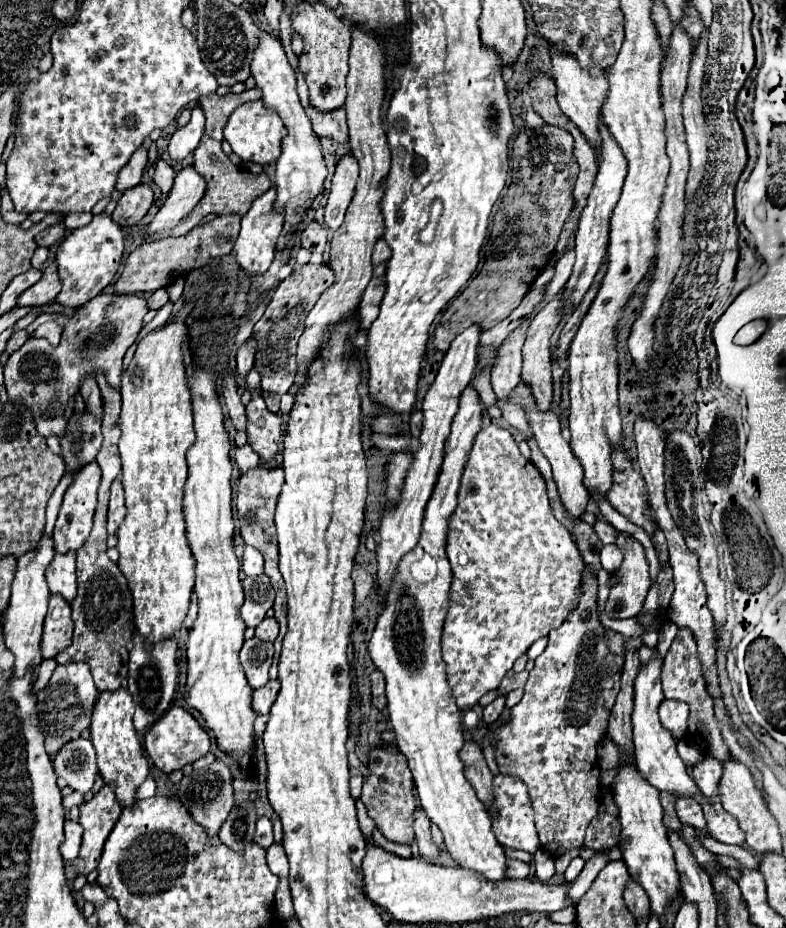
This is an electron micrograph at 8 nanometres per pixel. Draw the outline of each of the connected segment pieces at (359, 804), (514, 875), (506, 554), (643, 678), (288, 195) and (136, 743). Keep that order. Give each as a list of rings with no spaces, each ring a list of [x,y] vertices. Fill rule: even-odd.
[[[361,799],[355,801],[357,810],[357,819],[359,823],[360,830],[364,835],[365,840],[372,838],[372,833],[375,827],[375,823],[372,818],[367,815],[367,809]]]
[[[508,859],[508,877],[510,879],[528,879],[528,877],[532,877],[532,869],[528,863]]]
[[[488,425],[488,427],[480,429],[480,433],[474,439],[474,447],[472,447],[470,459],[464,467],[462,485],[460,485],[460,491],[458,491],[458,507],[450,517],[450,533],[448,533],[446,555],[450,559],[454,579],[452,579],[452,587],[450,587],[450,609],[448,609],[448,615],[446,615],[446,621],[444,621],[444,629],[442,629],[442,659],[446,663],[446,675],[448,675],[448,683],[450,683],[450,689],[452,689],[452,697],[456,699],[456,705],[460,705],[460,709],[466,711],[472,705],[476,705],[484,693],[498,689],[500,681],[512,669],[514,661],[522,653],[526,653],[528,647],[536,639],[546,637],[550,633],[550,629],[560,627],[562,621],[568,617],[568,613],[572,613],[572,609],[576,609],[576,603],[580,601],[584,561],[582,561],[582,555],[578,551],[578,545],[572,539],[572,535],[566,531],[566,527],[560,525],[560,521],[556,521],[556,517],[550,509],[546,483],[544,483],[540,471],[528,459],[522,457],[518,443],[514,441],[514,437],[508,429],[502,429],[498,425]]]
[[[660,655],[652,659],[648,665],[644,665],[634,681],[634,711],[632,711],[632,729],[634,729],[634,755],[640,773],[646,777],[646,781],[656,787],[658,791],[668,791],[676,799],[680,797],[690,797],[694,799],[700,795],[700,789],[688,775],[686,763],[678,757],[676,753],[676,741],[672,733],[668,733],[658,719],[658,707],[664,699],[662,687],[660,687],[660,669],[662,669],[662,659]]]
[[[260,31],[258,41],[256,41],[256,51],[254,51],[254,59],[250,65],[252,77],[256,81],[256,87],[262,89],[262,101],[264,107],[274,109],[278,113],[278,117],[282,119],[282,123],[288,129],[288,135],[282,141],[282,155],[278,159],[276,165],[276,189],[278,189],[278,199],[276,199],[276,207],[284,207],[286,213],[286,221],[284,221],[284,231],[278,239],[278,249],[292,249],[294,241],[290,237],[290,231],[296,229],[296,225],[304,219],[304,213],[298,213],[298,209],[302,205],[310,205],[314,201],[314,197],[318,193],[324,191],[324,179],[326,179],[326,163],[322,157],[322,151],[318,147],[318,139],[312,131],[312,125],[306,117],[306,111],[298,99],[296,93],[296,73],[290,67],[284,47],[280,43],[278,37],[274,37],[270,31]]]
[[[118,689],[116,693],[100,693],[90,725],[92,731],[90,741],[98,755],[98,771],[106,785],[116,785],[114,793],[122,807],[132,807],[138,801],[136,799],[138,785],[142,785],[142,781],[150,771],[148,759],[144,757],[142,751],[142,743],[132,725],[132,715],[134,715],[134,703],[126,689]]]

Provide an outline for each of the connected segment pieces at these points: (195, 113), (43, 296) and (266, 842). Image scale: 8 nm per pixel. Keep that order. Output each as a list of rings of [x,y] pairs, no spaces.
[[[196,105],[192,109],[192,117],[190,117],[188,125],[178,127],[172,133],[170,145],[168,145],[170,157],[176,161],[182,161],[184,157],[188,157],[196,149],[202,135],[204,135],[204,113],[202,113],[200,105]]]
[[[52,263],[44,269],[42,279],[18,297],[18,305],[20,307],[24,307],[24,305],[38,307],[38,305],[54,301],[56,293],[60,293],[60,281],[58,281],[58,273],[56,273],[56,263]]]
[[[260,817],[260,819],[256,821],[254,841],[256,841],[258,845],[262,845],[264,849],[268,849],[268,847],[272,845],[274,837],[272,837],[272,823],[270,823],[270,819],[266,819],[266,817]]]

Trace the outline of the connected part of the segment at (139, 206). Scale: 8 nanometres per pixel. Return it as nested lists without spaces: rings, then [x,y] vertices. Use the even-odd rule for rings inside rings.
[[[140,183],[132,189],[126,189],[118,199],[118,205],[112,213],[112,221],[122,227],[138,225],[152,203],[154,203],[154,191],[148,183]]]

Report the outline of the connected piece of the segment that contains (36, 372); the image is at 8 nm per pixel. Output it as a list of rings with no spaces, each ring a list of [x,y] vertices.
[[[100,293],[92,301],[88,301],[74,317],[62,315],[38,315],[30,325],[28,333],[46,321],[58,321],[62,325],[62,341],[58,347],[52,347],[46,339],[30,337],[16,353],[10,355],[4,379],[6,389],[12,401],[26,405],[32,411],[32,419],[36,431],[42,437],[64,437],[68,419],[74,411],[74,397],[80,389],[80,383],[86,375],[96,377],[98,371],[104,371],[106,383],[120,391],[120,375],[122,375],[122,357],[128,347],[136,341],[138,331],[142,329],[142,317],[148,313],[146,299],[136,295],[112,295]]]

